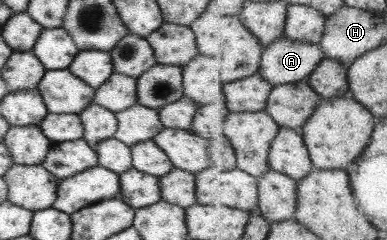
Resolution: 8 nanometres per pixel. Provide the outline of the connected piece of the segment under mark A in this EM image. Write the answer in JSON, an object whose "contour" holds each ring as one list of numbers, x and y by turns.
{"contour":[[283,36,266,46,259,73,272,86,295,84,307,81,324,58,320,44]]}

